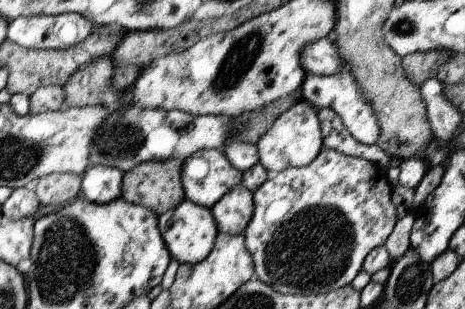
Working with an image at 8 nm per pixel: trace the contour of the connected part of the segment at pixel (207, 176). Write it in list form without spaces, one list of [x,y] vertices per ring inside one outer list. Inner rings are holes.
[[[223,149],[202,150],[189,156],[184,161],[183,184],[185,199],[197,203],[211,210],[215,204],[233,188],[242,184],[243,173],[231,166],[231,162],[225,156]]]

